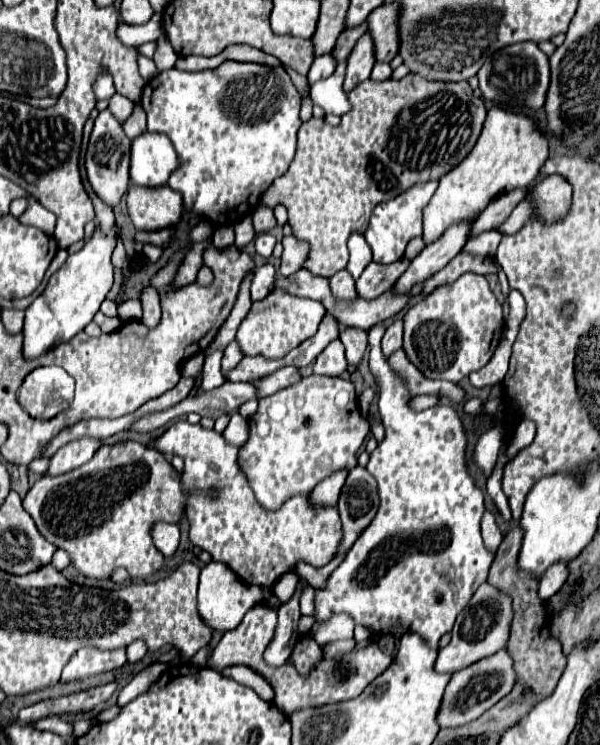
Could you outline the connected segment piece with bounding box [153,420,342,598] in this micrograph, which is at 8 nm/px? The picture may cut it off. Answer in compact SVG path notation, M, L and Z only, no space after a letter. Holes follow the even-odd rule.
M177 420L153 442L153 448L167 456L179 454L185 460L183 486L185 492L191 494L187 500L187 518L191 524L189 540L207 550L213 560L227 564L245 584L263 586L265 598L271 594L271 586L279 576L295 570L297 560L305 560L315 568L321 568L329 558L333 558L333 550L337 550L337 542L342 539L337 508L323 508L323 512L315 512L309 506L307 496L297 496L289 498L289 502L285 502L277 512L261 510L237 466L239 448L229 446L215 430L207 430L201 424L189 424L187 420ZM211 488L219 490L215 500L207 498L207 490Z

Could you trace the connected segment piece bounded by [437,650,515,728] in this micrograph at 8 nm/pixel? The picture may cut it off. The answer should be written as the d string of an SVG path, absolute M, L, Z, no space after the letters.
M499 650L489 658L481 658L479 662L455 672L445 688L439 714L437 714L437 724L439 728L455 728L461 724L467 724L481 716L485 710L489 710L497 700L501 700L515 682L515 672L513 672L513 660L509 658L507 650Z

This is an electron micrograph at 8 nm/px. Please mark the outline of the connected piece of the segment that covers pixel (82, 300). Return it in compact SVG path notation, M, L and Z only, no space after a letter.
M95 230L93 238L87 240L83 250L71 254L67 262L51 276L47 288L37 296L31 306L25 310L25 324L23 324L23 356L37 358L47 350L55 348L57 344L69 342L77 336L95 316L101 302L105 300L107 292L113 286L113 264L111 252L115 246L115 232L103 236Z

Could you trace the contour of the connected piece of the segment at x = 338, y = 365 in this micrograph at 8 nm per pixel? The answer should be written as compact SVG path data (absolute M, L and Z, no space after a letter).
M333 340L315 360L313 370L317 374L327 374L327 376L339 376L347 372L347 360L345 360L345 348L341 346L341 340Z

